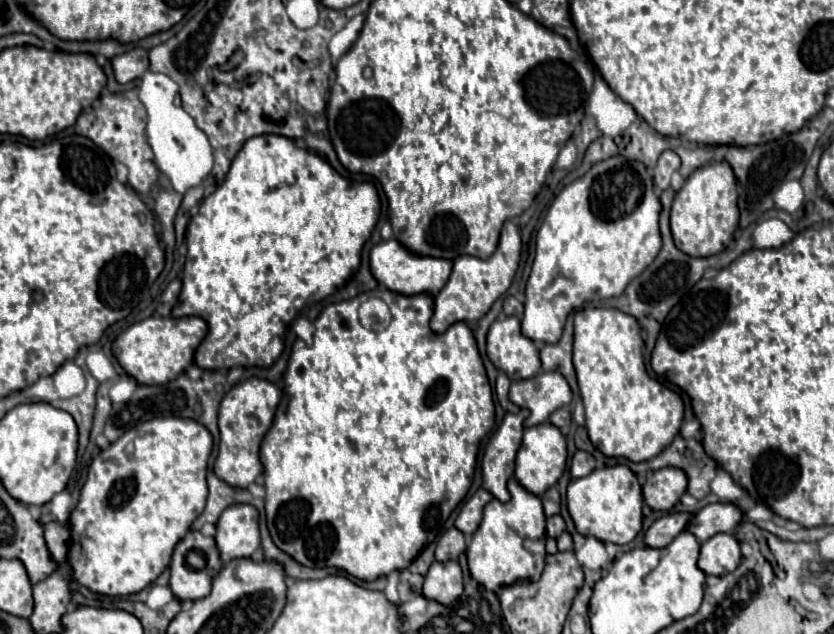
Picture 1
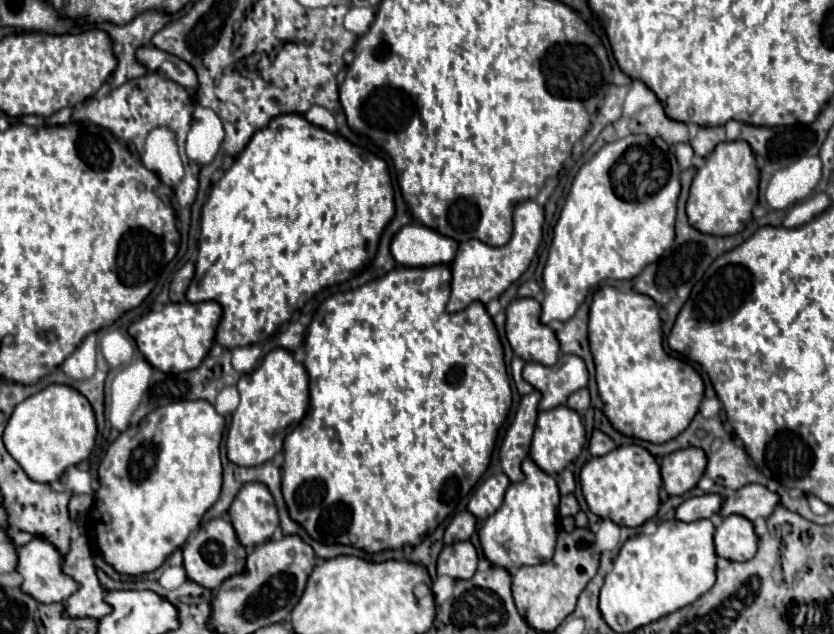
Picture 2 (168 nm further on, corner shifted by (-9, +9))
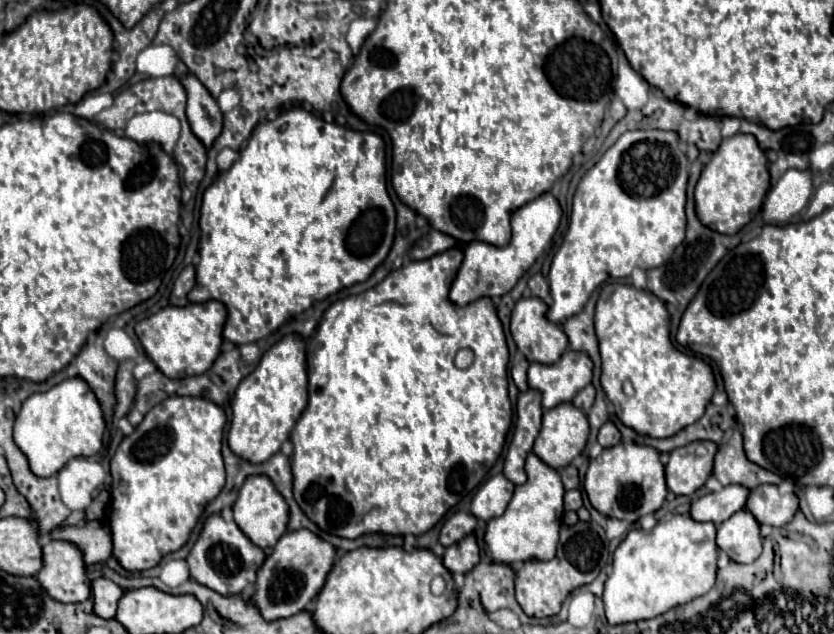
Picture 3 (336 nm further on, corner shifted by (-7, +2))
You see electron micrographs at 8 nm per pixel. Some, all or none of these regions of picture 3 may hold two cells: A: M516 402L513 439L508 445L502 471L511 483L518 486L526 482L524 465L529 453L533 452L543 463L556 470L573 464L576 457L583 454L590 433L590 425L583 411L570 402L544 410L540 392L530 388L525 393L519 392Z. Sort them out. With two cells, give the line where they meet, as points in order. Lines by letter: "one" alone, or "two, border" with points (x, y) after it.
A: two, border (544, 410), (541, 415), (541, 426), (533, 441), (532, 451)

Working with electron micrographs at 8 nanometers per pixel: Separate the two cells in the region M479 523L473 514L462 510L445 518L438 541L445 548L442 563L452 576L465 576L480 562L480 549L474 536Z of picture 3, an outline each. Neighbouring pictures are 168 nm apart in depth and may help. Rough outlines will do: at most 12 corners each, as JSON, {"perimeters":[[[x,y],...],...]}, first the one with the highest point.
{"perimeters":[[[470,512],[449,513],[438,541],[450,547],[474,534],[479,520]],[[474,534],[445,548],[442,563],[465,576],[480,562]]]}

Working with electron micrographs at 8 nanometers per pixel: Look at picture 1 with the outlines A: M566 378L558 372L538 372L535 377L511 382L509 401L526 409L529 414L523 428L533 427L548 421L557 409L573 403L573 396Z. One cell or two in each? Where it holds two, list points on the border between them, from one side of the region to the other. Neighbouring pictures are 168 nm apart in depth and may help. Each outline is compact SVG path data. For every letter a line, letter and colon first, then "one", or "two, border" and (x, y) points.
A: one

